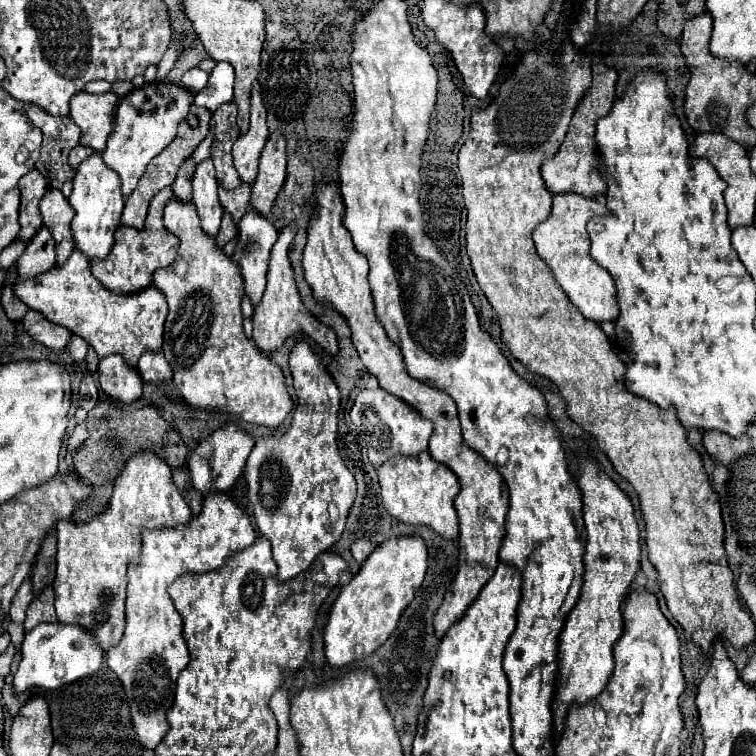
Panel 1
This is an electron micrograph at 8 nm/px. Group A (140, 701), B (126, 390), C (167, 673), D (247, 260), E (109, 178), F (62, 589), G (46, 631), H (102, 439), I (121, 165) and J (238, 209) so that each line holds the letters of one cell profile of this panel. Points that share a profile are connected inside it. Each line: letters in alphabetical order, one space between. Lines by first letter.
A C
B
D
E
F
G
H
I
J

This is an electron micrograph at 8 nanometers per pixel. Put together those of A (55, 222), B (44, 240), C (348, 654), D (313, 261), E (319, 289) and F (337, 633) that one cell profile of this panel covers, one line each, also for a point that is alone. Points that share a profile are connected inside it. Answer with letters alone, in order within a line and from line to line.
A
B
C F
D E

